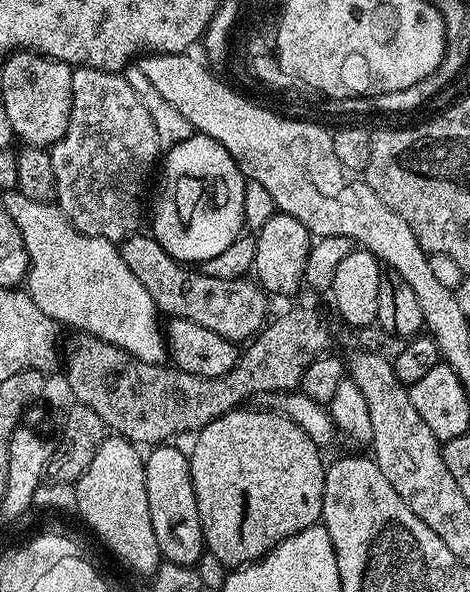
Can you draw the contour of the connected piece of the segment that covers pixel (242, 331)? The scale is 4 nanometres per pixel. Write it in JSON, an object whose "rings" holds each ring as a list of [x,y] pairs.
{"rings":[[[133,234],[119,241],[118,247],[122,262],[130,269],[130,274],[146,286],[150,298],[161,313],[168,318],[186,318],[190,322],[198,322],[198,326],[206,326],[206,330],[214,330],[214,334],[222,334],[222,338],[233,342],[251,341],[260,335],[269,323],[268,300],[265,292],[255,279],[223,280],[210,278],[203,270],[185,266],[170,254],[166,254],[163,246],[151,234]]]}

